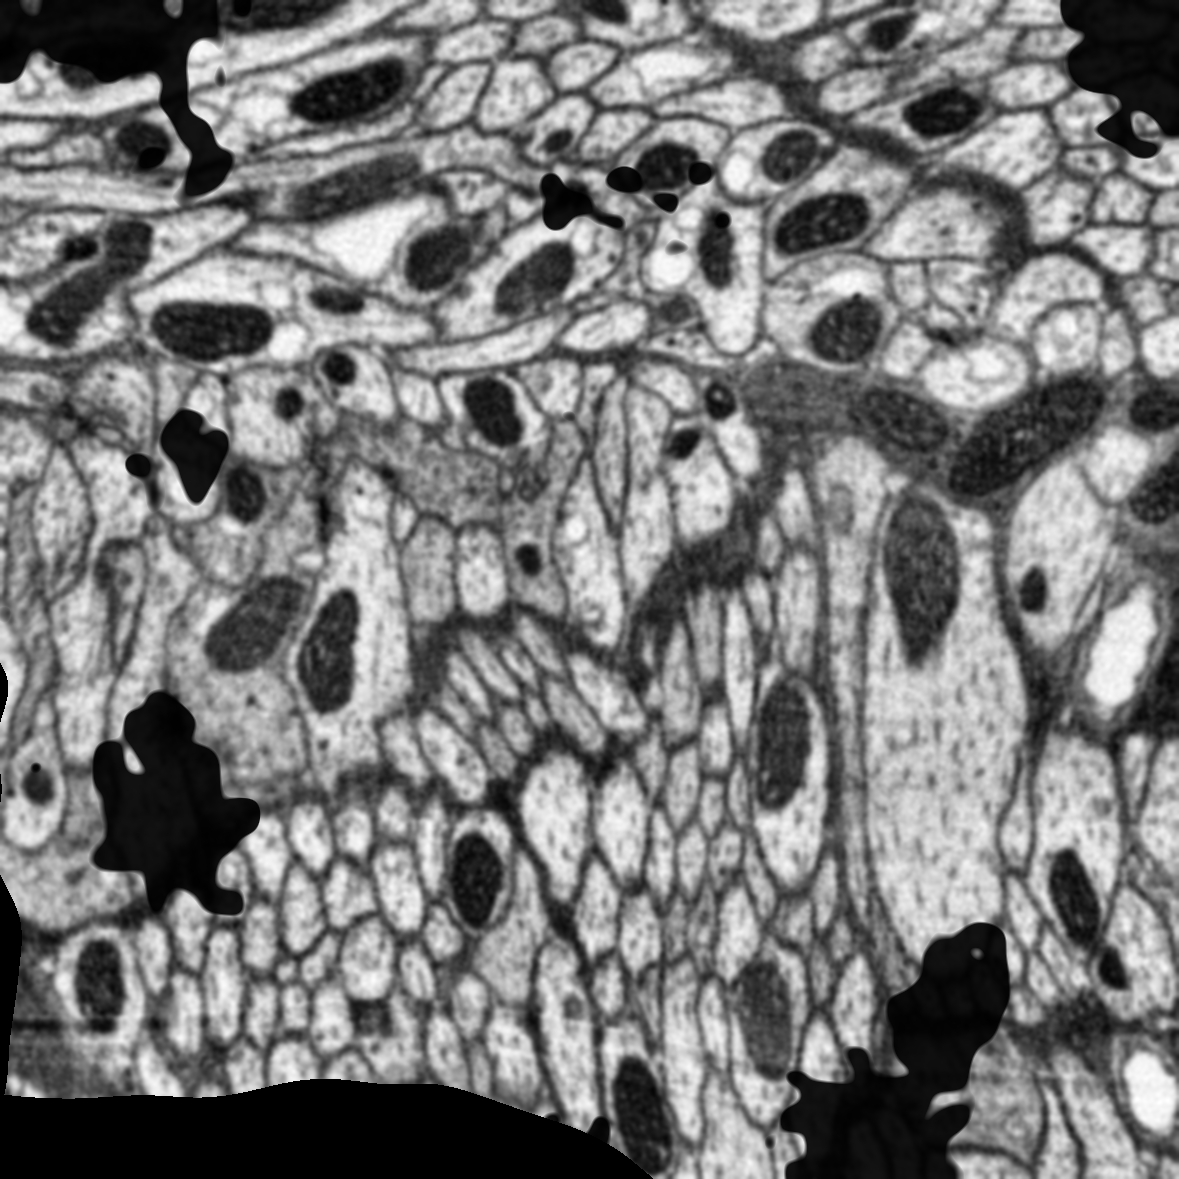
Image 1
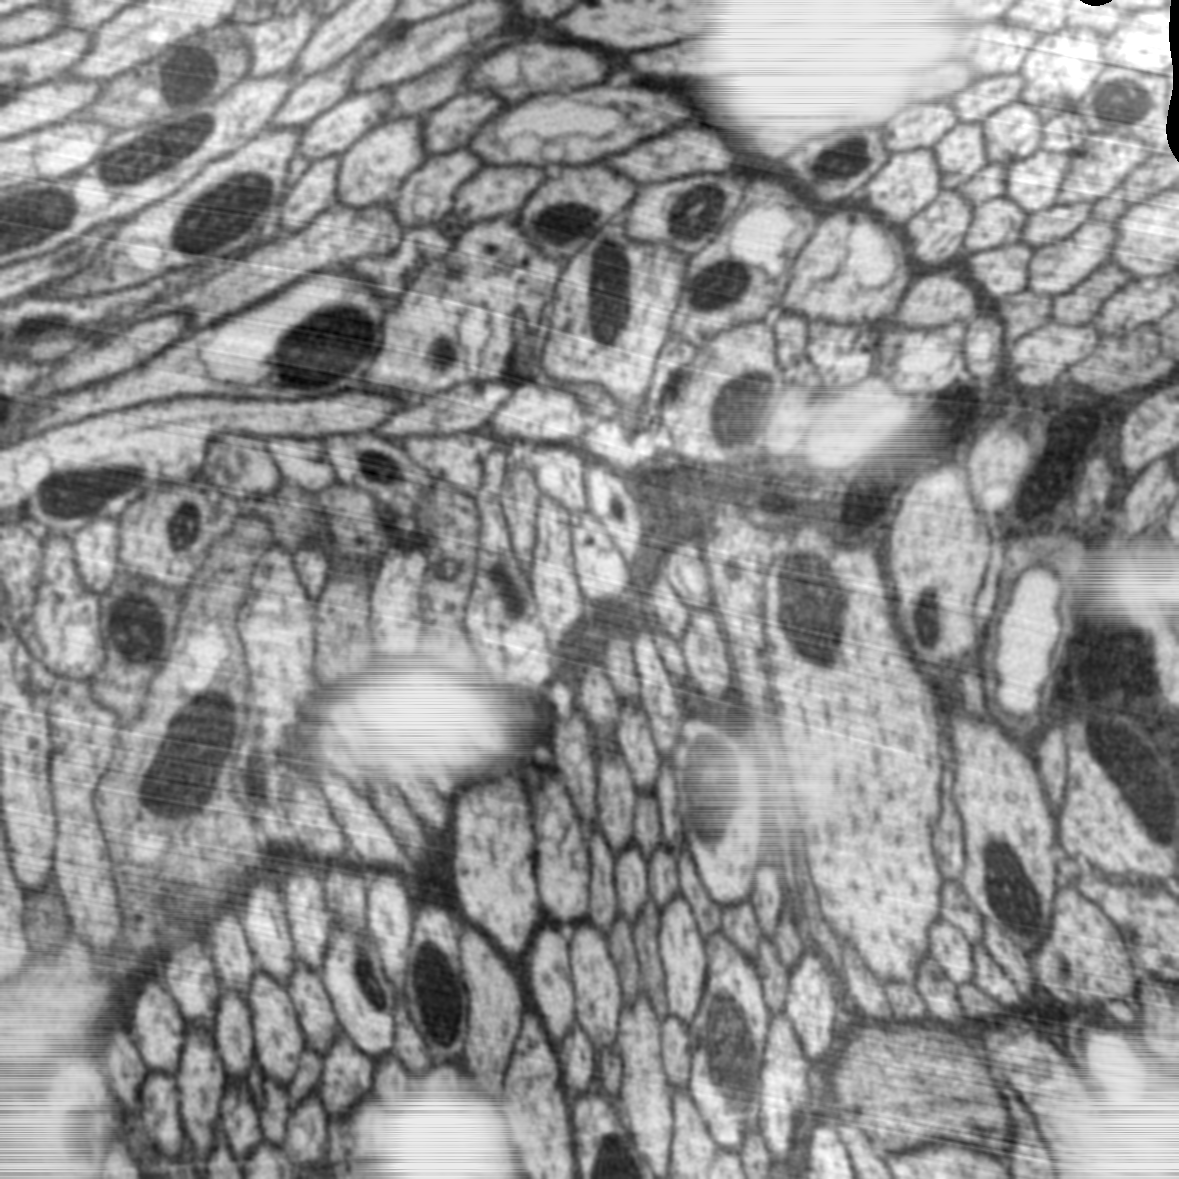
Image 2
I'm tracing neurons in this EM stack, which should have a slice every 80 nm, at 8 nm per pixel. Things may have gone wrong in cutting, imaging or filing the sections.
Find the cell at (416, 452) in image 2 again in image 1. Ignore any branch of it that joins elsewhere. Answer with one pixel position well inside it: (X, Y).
(558, 383)

